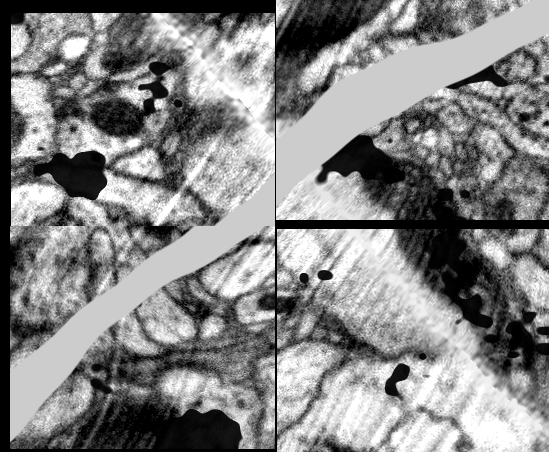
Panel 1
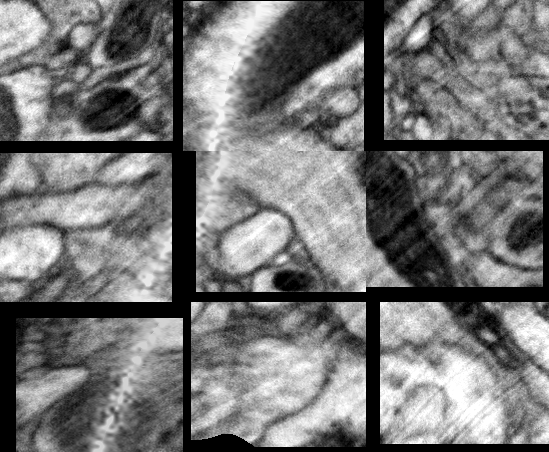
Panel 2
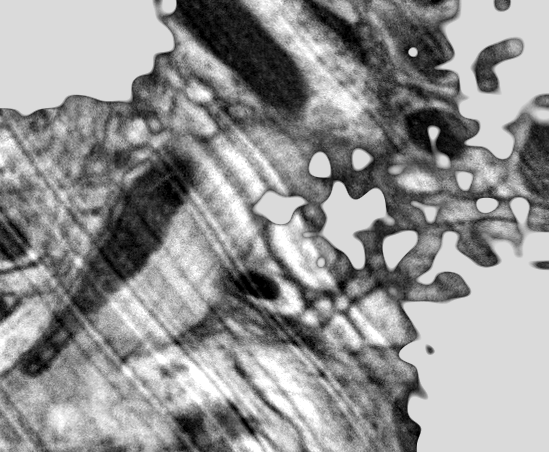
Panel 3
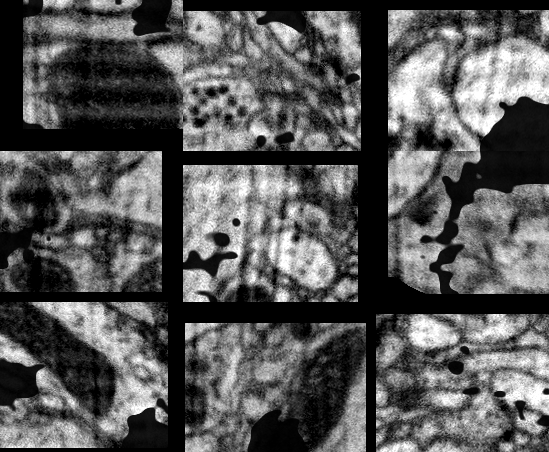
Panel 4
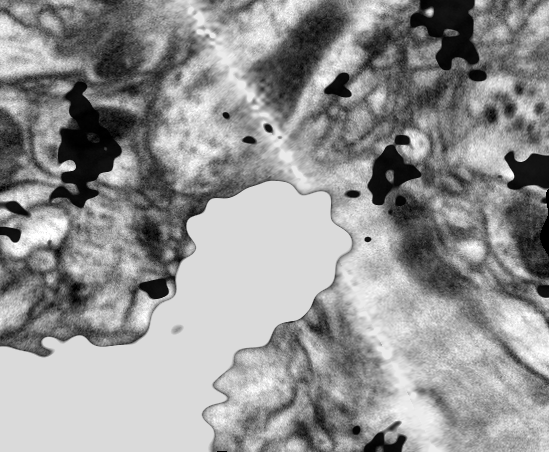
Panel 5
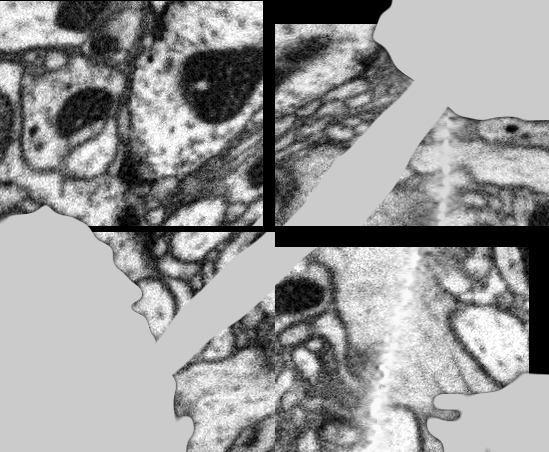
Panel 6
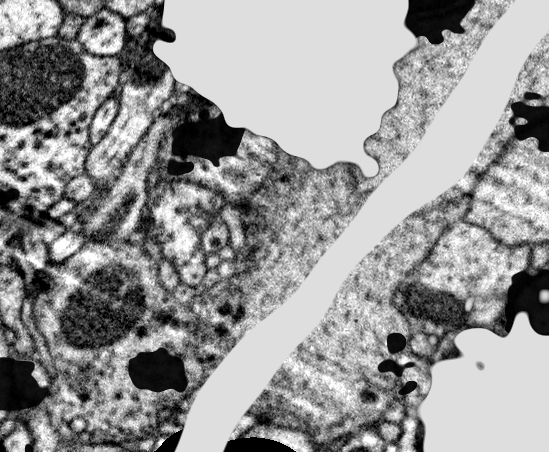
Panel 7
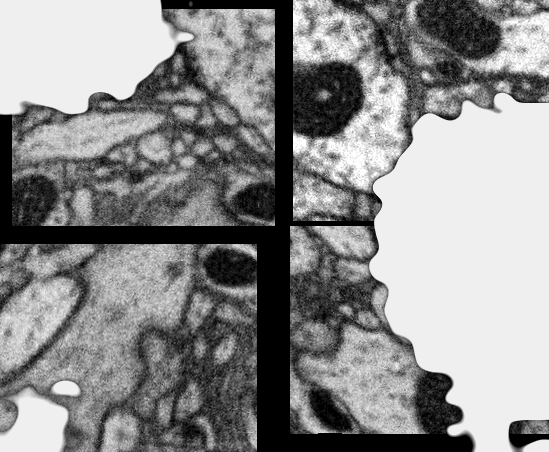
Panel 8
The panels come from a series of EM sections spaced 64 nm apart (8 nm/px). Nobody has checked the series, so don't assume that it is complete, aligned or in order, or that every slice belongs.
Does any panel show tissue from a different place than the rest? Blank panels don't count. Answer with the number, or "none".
7

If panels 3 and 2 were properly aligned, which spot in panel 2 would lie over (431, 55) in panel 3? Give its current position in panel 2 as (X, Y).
(117, 37)

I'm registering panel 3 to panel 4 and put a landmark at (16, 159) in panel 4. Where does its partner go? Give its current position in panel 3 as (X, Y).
(404, 18)

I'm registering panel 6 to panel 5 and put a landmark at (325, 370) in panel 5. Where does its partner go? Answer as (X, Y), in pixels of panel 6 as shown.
(330, 393)

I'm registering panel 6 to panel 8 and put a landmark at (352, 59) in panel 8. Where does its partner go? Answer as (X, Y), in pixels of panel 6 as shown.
(183, 47)

